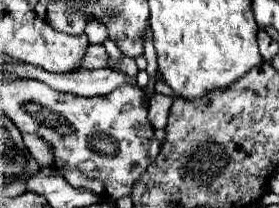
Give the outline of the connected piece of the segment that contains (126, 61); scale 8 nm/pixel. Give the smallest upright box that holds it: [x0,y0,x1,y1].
[103,39,137,77]

